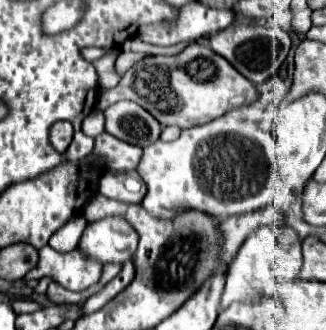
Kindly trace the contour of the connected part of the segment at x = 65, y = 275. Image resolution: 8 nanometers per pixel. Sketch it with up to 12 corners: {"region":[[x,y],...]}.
{"region":[[38,250],[38,264],[26,280],[50,276],[80,292],[96,284],[100,262],[80,250],[62,254]]}

